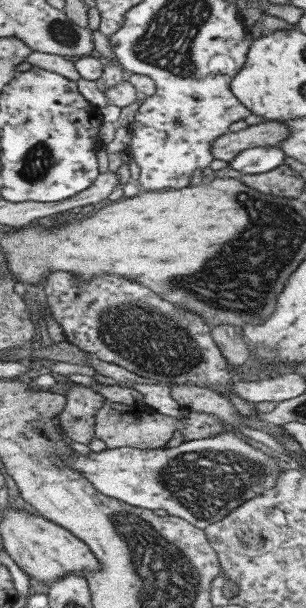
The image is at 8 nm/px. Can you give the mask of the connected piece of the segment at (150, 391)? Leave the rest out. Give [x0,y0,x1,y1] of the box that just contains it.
[129,383,184,417]

